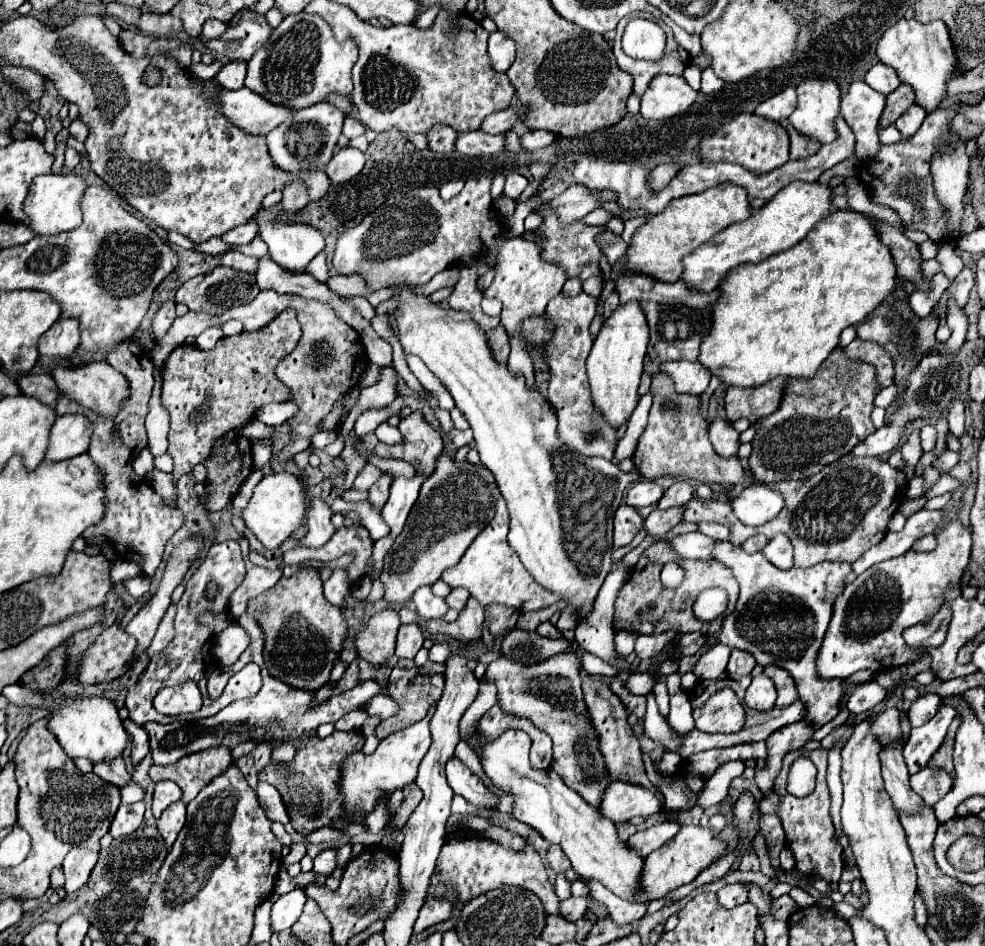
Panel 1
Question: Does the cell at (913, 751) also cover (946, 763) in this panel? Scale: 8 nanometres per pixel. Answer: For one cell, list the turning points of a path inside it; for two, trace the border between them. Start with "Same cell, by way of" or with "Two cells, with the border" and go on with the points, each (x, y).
Two cells, with the border (928, 766), (931, 757), (936, 753), (936, 750), (939, 749), (939, 747), (943, 744), (948, 728), (951, 726), (951, 723), (957, 717)

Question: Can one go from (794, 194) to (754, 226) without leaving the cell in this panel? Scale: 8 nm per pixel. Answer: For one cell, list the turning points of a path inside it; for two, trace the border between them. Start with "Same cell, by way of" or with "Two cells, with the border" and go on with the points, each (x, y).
Same cell, by way of (773, 211)

